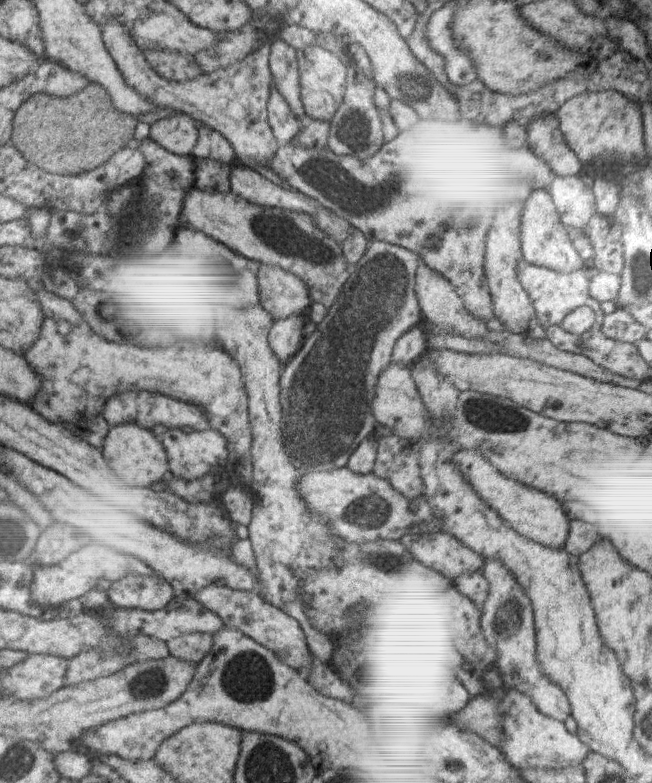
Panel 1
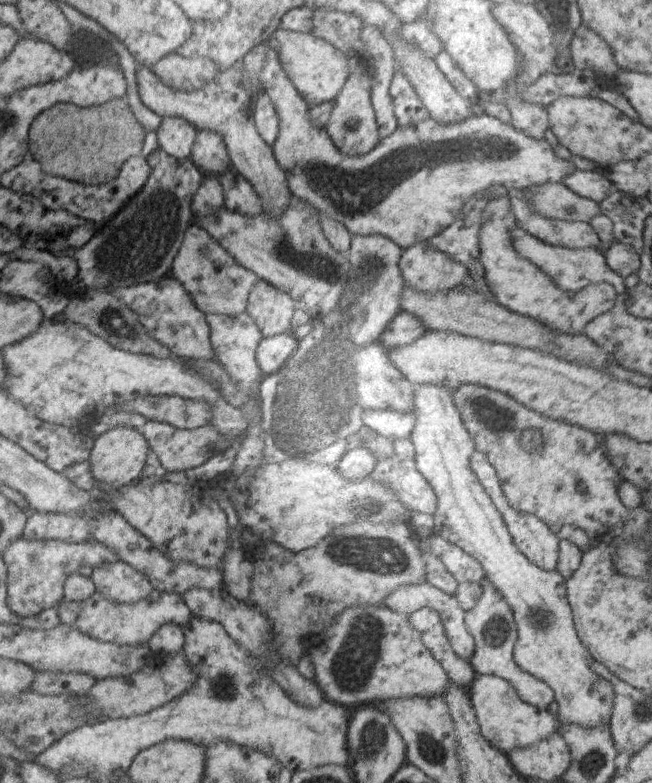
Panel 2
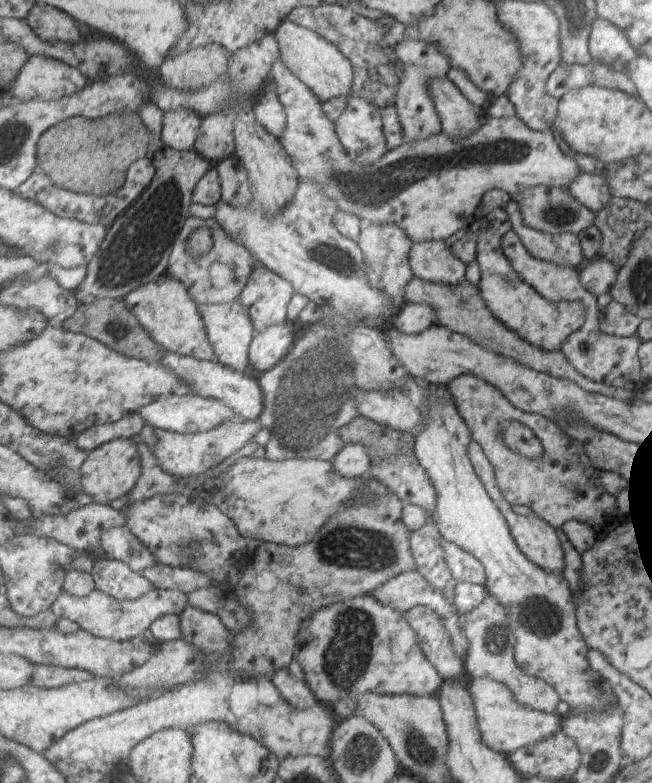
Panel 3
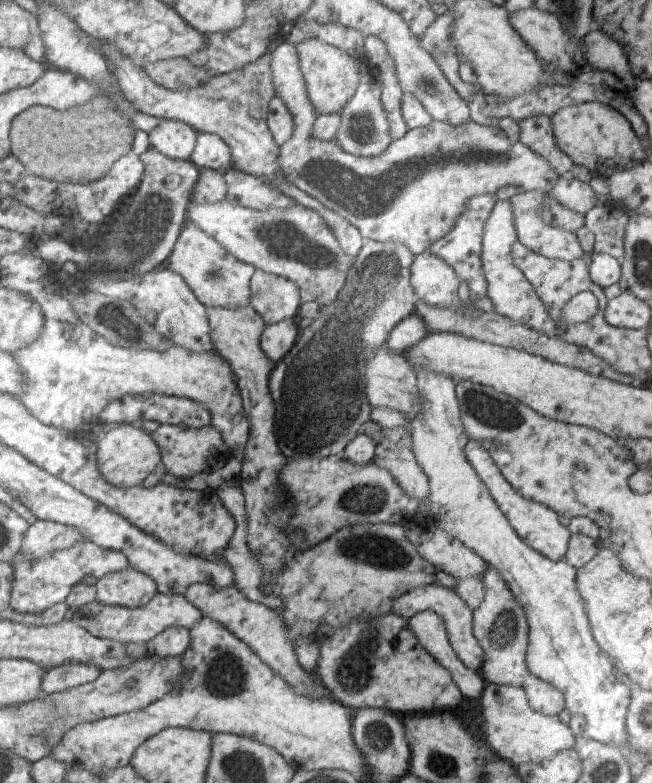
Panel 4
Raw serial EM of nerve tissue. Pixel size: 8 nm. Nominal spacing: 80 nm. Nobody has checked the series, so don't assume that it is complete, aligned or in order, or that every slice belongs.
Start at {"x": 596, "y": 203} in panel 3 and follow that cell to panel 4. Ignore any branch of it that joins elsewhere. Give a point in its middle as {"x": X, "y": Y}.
{"x": 573, "y": 194}

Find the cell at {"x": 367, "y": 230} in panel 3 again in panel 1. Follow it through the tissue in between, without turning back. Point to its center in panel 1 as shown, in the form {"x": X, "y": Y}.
{"x": 326, "y": 392}

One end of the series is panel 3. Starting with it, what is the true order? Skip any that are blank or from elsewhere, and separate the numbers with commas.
3, 2, 4, 1

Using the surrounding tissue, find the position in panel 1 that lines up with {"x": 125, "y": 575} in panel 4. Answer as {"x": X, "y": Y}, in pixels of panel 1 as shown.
{"x": 139, "y": 577}

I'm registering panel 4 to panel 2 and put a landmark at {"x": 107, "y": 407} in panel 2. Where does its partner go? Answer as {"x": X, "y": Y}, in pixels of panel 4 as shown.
{"x": 110, "y": 409}

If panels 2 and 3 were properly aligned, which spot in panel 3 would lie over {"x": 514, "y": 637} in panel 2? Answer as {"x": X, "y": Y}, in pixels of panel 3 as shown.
{"x": 516, "y": 638}

